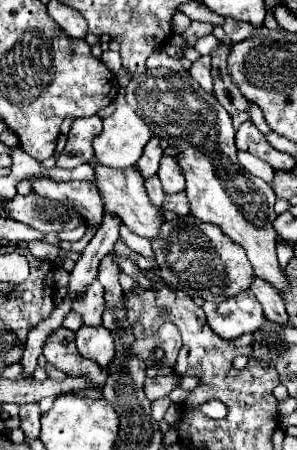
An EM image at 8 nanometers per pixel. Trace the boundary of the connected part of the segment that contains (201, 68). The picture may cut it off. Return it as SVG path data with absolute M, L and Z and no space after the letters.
M201 56L201 58L197 58L193 62L193 66L191 66L189 72L201 84L201 88L205 88L207 92L213 92L213 82L211 82L209 70L211 70L211 58L209 56Z

